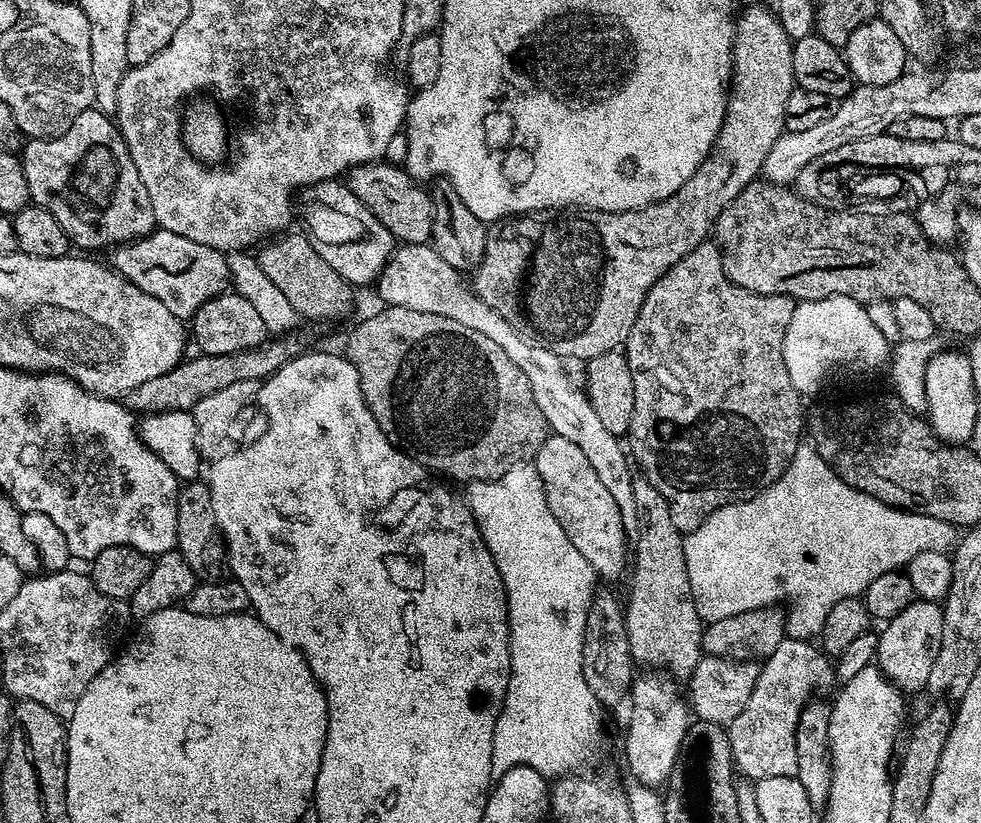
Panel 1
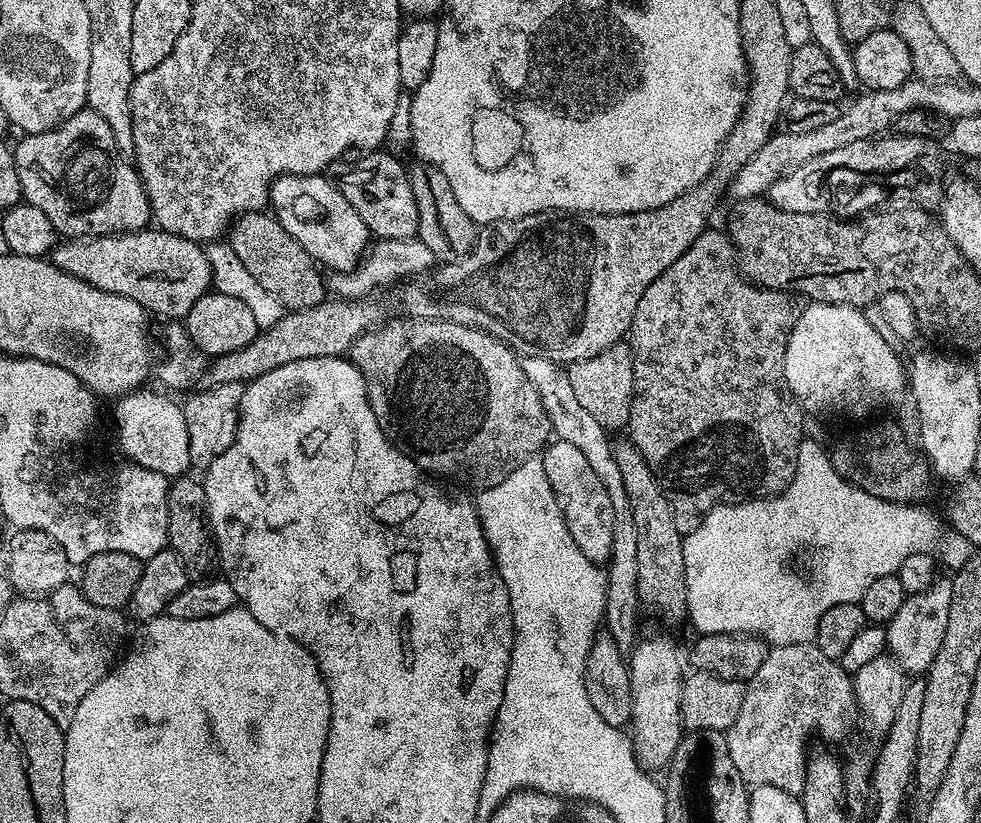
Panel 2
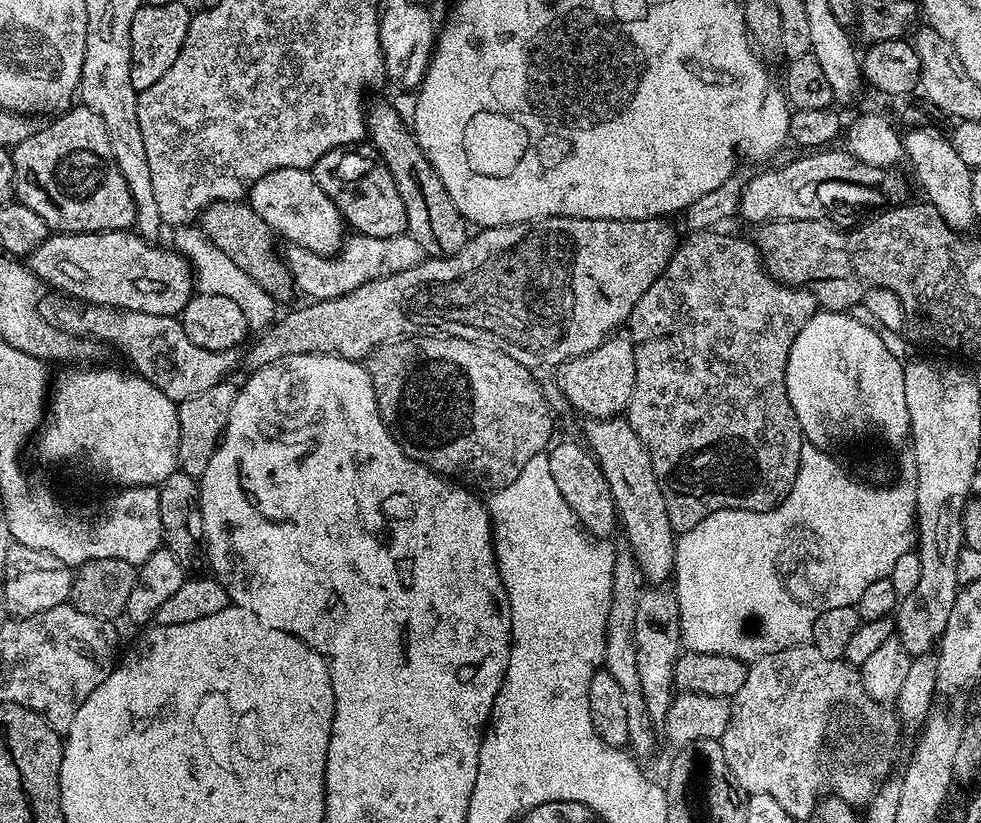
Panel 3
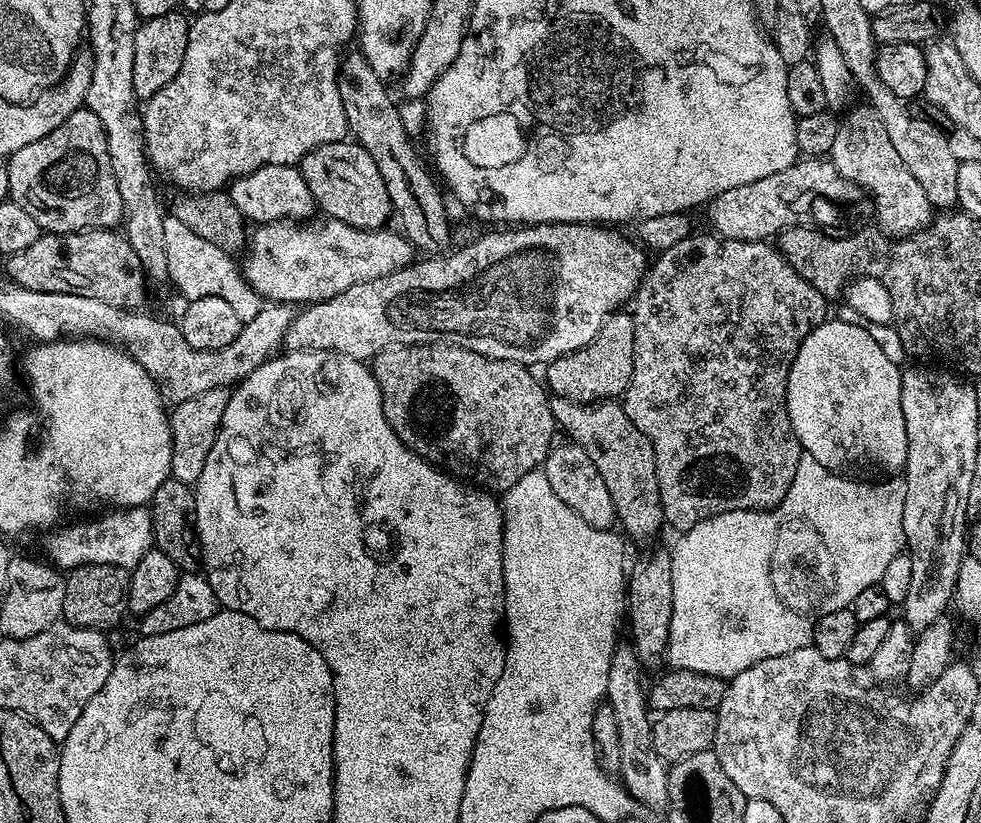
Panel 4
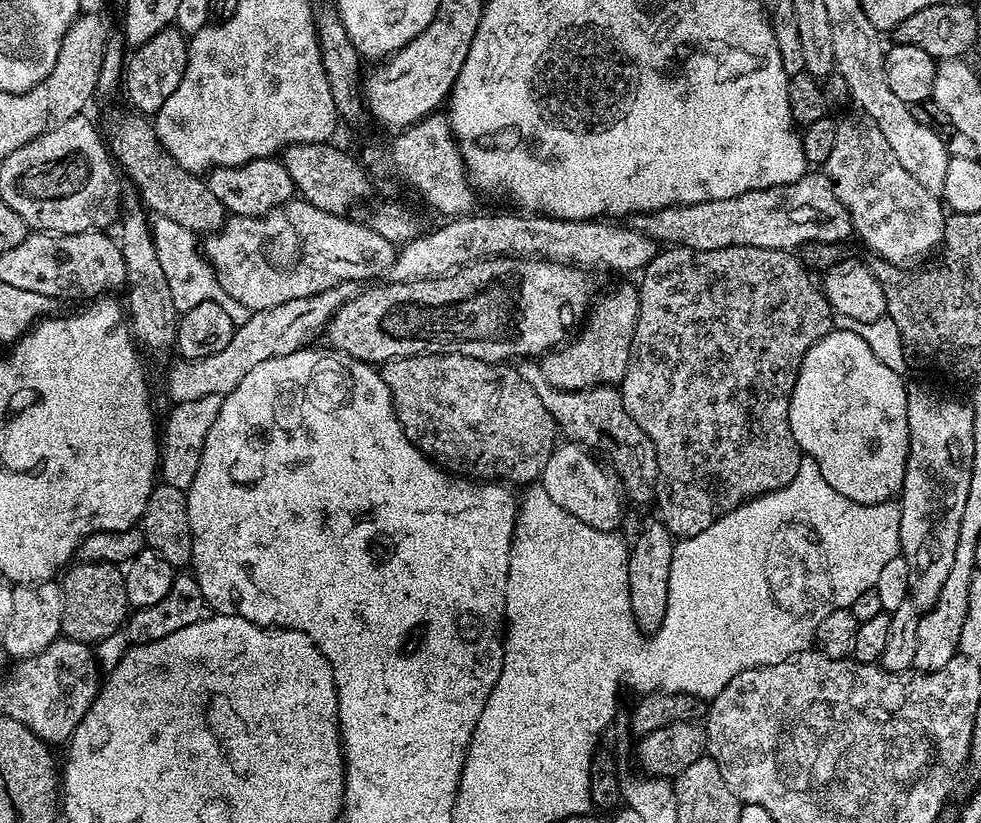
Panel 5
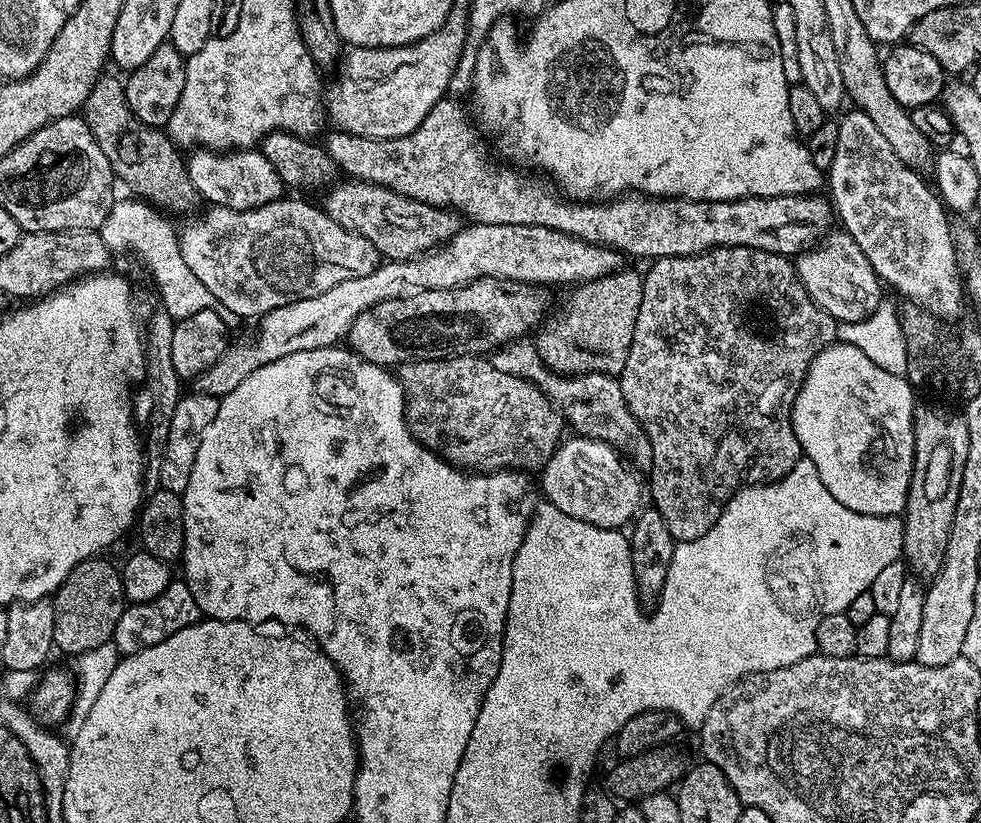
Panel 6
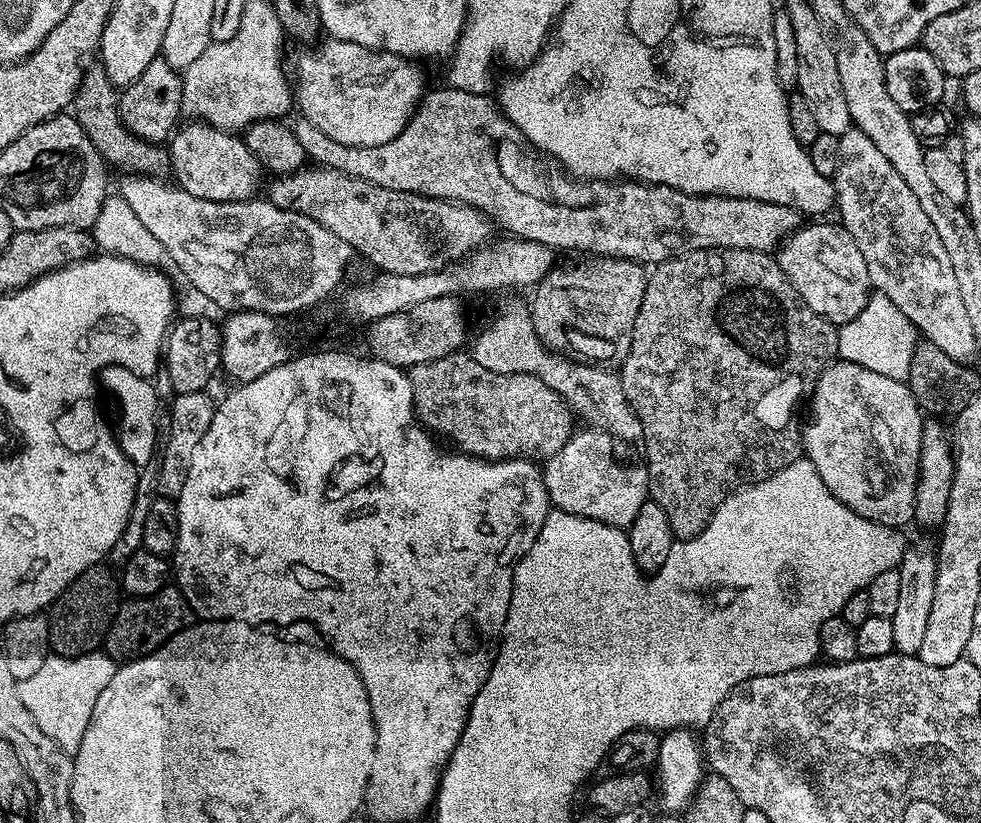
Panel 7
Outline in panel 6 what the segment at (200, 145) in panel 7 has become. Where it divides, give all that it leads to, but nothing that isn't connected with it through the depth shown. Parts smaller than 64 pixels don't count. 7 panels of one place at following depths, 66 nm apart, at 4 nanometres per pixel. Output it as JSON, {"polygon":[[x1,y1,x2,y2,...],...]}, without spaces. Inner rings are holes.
{"polygon":[[202,148,193,151,186,160,190,180,194,182,197,195,204,201,209,200,209,205,230,210,254,210,258,206,266,206,270,202,281,199,285,195,286,185,284,180,270,166,270,162,259,150,213,150]]}

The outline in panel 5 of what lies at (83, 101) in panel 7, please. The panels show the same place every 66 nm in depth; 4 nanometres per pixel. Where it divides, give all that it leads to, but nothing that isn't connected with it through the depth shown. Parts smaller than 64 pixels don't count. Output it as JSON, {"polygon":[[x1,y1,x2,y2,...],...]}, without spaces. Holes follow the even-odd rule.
{"polygon":[[135,110,127,111,118,112,109,118,106,140,123,175,125,172,133,180,143,207,149,213,170,218,170,222,178,222,178,226,186,226,186,230,197,234,219,232,226,213,217,195,210,191,207,179,178,166,178,162,170,158,162,142,158,142,153,121,147,115]]}

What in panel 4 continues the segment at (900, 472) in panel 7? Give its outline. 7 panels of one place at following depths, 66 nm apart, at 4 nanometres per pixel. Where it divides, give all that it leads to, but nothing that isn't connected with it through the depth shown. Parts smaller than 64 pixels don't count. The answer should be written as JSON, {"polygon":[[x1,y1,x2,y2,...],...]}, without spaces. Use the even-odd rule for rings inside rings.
{"polygon":[[825,319,802,342,792,363,786,390,790,426,801,449,832,472,843,473,848,470,844,468,855,464,869,464,884,472,880,474,896,474,903,469,908,453,906,418,902,418,902,368,897,361,886,358,882,346,870,338,863,323,855,323]]}

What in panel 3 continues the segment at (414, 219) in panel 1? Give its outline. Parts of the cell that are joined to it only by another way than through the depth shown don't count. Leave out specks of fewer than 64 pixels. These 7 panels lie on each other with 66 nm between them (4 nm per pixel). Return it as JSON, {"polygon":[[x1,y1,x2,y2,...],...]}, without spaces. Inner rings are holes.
{"polygon":[[371,143,350,144,347,148,335,148,312,165,312,177,326,190,330,202,338,206,344,215,345,225,353,233,370,238,394,238,408,231,406,206,402,206,402,197,398,186,394,184,394,174,382,162,382,158]]}

